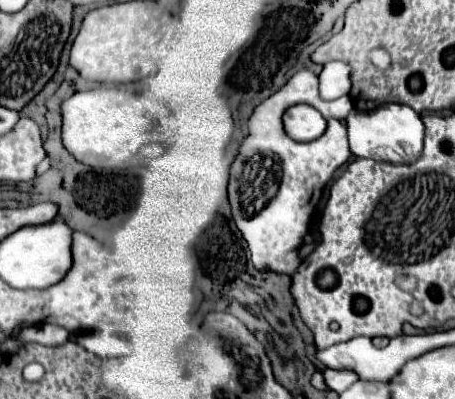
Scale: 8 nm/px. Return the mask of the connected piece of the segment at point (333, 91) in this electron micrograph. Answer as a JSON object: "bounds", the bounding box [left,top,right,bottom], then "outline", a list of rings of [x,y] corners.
{"bounds":[320,61,352,99],"outline":[[[330,61],[324,65],[320,73],[320,97],[322,99],[338,99],[348,95],[352,87],[350,81],[350,65],[344,61]]]}

